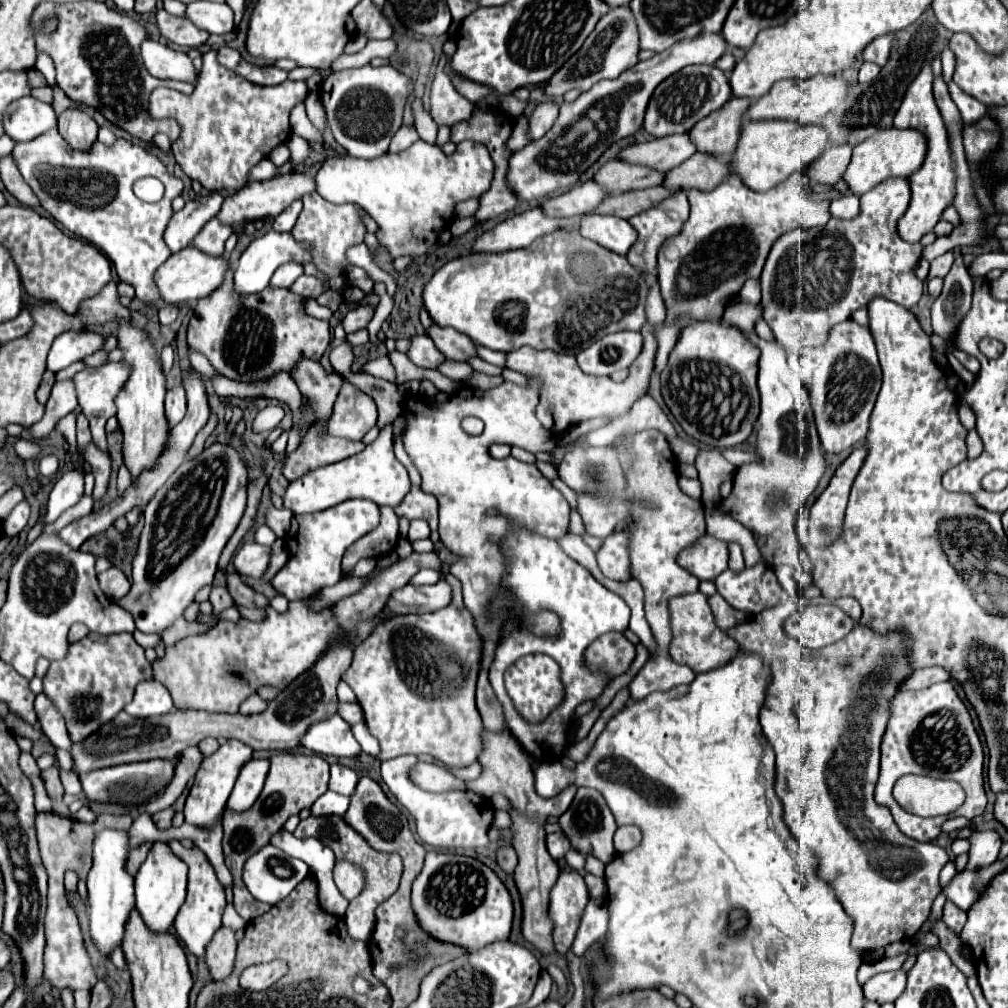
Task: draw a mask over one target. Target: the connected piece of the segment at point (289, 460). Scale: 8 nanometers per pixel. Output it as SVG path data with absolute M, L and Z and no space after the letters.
M328 421L316 423L304 435L300 447L286 455L282 475L286 479L298 479L308 469L330 465L332 461L342 461L364 449L364 443L350 443L346 439L328 433Z

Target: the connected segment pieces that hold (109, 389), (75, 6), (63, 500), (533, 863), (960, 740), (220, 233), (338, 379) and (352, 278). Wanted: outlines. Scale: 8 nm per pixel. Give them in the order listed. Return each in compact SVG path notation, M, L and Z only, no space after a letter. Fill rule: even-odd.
M106 363L102 367L96 369L84 369L80 373L74 375L74 387L76 387L76 397L78 397L78 405L82 409L82 413L88 417L90 421L90 431L92 431L92 441L100 451L108 451L106 447L106 431L104 425L106 421L116 415L116 405L114 405L114 397L118 395L118 391L124 387L126 379L128 379L128 369L122 363Z
M98 1L82 3L57 4L41 3L36 9L32 23L38 25L44 17L50 17L53 11L58 17L58 29L52 35L40 35L36 47L46 51L56 65L56 83L58 87L76 103L96 107L110 123L122 127L142 141L152 141L154 133L166 133L170 141L180 137L180 127L174 119L154 119L150 117L150 93L158 87L170 87L182 93L192 93L194 85L184 81L162 81L154 79L140 57L140 43L148 39L146 29L106 7Z
M68 471L64 473L54 489L50 491L50 501L48 501L48 515L44 521L34 526L27 535L24 548L27 548L41 534L45 525L56 521L66 509L76 505L84 495L84 477L78 471Z
M482 729L482 753L478 757L478 763L482 765L482 775L474 781L468 783L468 789L474 793L480 793L484 797L492 797L494 793L502 793L508 797L512 803L512 831L514 831L514 849L518 853L518 867L514 871L514 879L522 897L522 907L524 907L524 919L522 919L522 935L526 941L530 941L536 949L542 953L552 953L552 935L550 935L550 925L552 921L548 919L548 893L554 887L558 879L558 865L556 861L548 855L546 848L546 832L544 823L548 815L562 815L576 793L576 785L568 785L560 795L554 799L540 799L534 791L534 777L532 777L532 767L528 761L528 755L522 753L520 745L514 743L514 737L510 733L492 733Z
M944 681L930 685L920 691L900 691L892 703L892 715L882 739L882 761L880 779L876 783L876 803L890 807L900 831L916 841L932 841L940 835L940 825L950 817L974 819L984 813L986 793L984 793L984 749L976 727L972 727L972 717L968 707L958 697L954 683ZM906 773L930 773L936 779L950 779L964 787L966 801L958 811L942 817L916 817L904 811L892 799L892 787L898 777Z
M212 219L202 227L198 237L194 237L192 245L198 247L200 251L208 253L208 255L222 255L224 253L224 243L230 235L232 235L230 225L224 225L218 219Z
M300 361L292 371L292 379L300 387L302 395L312 403L316 421L330 417L332 405L344 385L342 375L328 375L318 361Z
M350 267L348 269L348 281L350 281L350 285L356 285L358 289L362 289L366 295L374 287L374 281L370 279L370 275L362 267Z

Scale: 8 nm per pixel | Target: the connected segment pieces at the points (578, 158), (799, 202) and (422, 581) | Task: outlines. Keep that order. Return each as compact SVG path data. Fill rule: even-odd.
M702 33L698 37L678 41L678 45L672 45L668 53L664 51L648 61L636 63L632 69L624 71L618 79L596 83L576 101L562 103L560 115L554 121L552 129L542 139L528 143L524 149L516 151L514 157L510 157L506 173L506 183L510 191L520 201L532 201L546 197L556 189L574 187L580 175L592 163L596 163L598 157L610 145L614 145L624 137L632 137L642 127L648 99L656 89L656 85L662 83L662 79L694 63L714 65L724 55L724 51L726 51L726 41L720 35Z
M794 173L778 187L758 193L748 189L740 177L730 175L724 183L714 187L712 191L698 191L688 189L688 201L690 201L690 219L684 223L684 229L680 235L668 239L658 255L658 283L660 293L668 309L668 321L672 321L672 315L684 313L690 319L722 319L724 313L724 299L738 295L744 281L758 279L764 267L764 261L770 253L770 247L774 241L794 229L812 229L822 227L830 219L828 205L830 201L814 201L810 197L812 185L806 173Z
M422 569L416 573L414 579L410 579L410 583L416 583L416 585L430 585L430 583L436 583L440 579L440 573L436 573L434 569Z

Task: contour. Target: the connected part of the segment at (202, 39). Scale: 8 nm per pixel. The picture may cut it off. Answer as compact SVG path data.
M164 9L156 11L156 25L160 35L176 45L186 45L186 47L200 47L202 43L206 43L208 33L202 29L196 29L190 21L186 21L184 17L174 17L170 13L166 13Z

